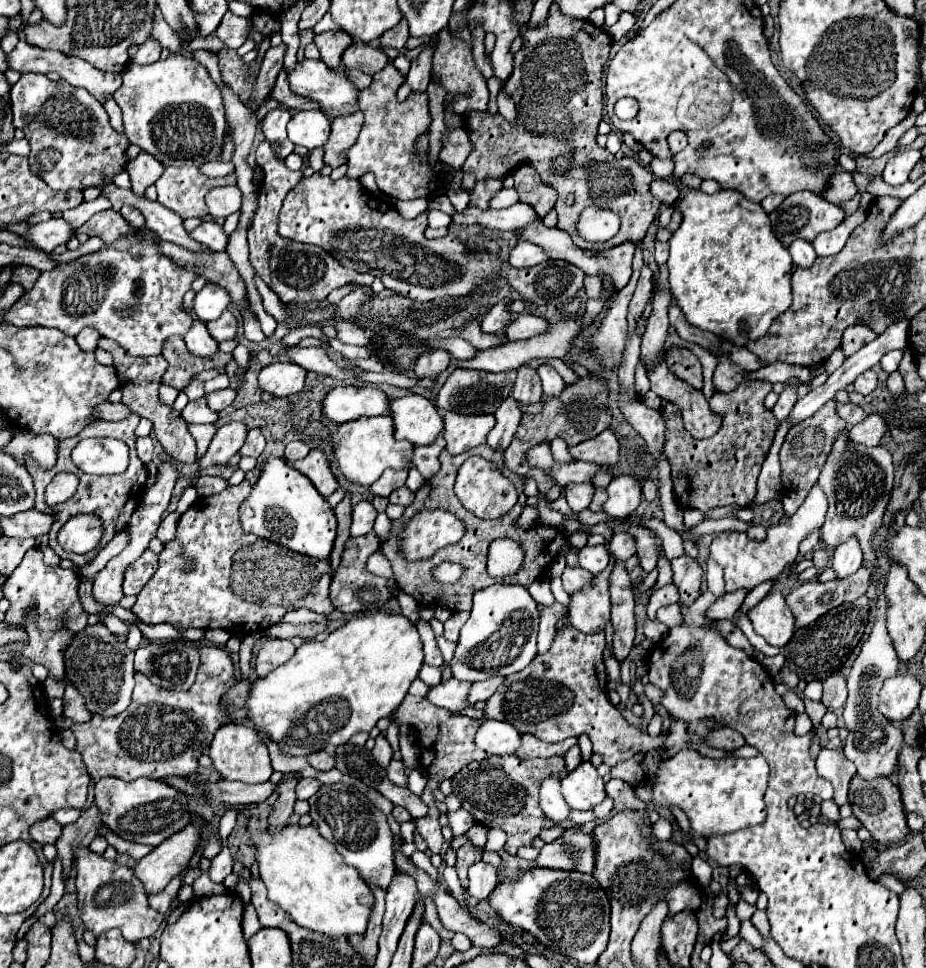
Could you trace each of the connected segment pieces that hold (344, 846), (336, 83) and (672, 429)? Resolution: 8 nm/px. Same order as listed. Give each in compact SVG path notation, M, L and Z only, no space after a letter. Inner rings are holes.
M342 783L322 785L320 791L310 799L310 817L318 825L320 835L338 849L338 853L344 857L348 865L360 871L360 877L368 885L388 889L392 877L396 875L392 831L386 821L386 815L380 809L376 809L366 799L366 795Z
M304 59L302 63L296 65L294 71L288 73L288 79L290 79L292 91L296 95L306 97L310 101L316 101L320 105L320 111L324 111L332 119L358 111L358 89L356 89L356 85L348 79L348 75L344 71L328 69L322 59L318 59L318 61Z
M760 379L746 380L730 393L714 393L709 400L713 412L724 413L722 427L710 439L694 439L682 427L682 417L676 405L666 405L662 411L666 419L666 445L664 453L672 467L674 495L682 507L696 507L708 511L716 505L750 505L756 495L756 479L760 465L768 455L768 449L778 427L776 417L764 409L764 397L772 391L772 383ZM704 465L712 465L712 473L704 473Z

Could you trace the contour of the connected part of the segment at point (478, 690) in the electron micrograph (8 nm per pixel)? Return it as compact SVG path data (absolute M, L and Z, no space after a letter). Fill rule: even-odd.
M490 677L486 681L480 683L472 683L470 695L468 695L468 703L474 705L476 701L486 701L488 697L492 697L492 693L504 683L504 677Z

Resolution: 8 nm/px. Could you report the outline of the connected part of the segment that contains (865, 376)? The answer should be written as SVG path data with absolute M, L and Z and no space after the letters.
M872 369L864 371L860 377L856 377L856 381L854 381L854 391L856 393L870 395L874 389L876 389L876 373Z

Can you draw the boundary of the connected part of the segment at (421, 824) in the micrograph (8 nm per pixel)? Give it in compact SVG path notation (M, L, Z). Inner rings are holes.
M414 695L404 697L400 709L394 715L394 723L396 725L408 725L412 729L412 735L416 737L416 745L420 749L420 753L418 753L420 769L426 773L426 779L428 779L428 783L426 783L426 787L420 795L420 799L428 807L428 815L416 821L416 831L426 839L432 853L440 853L442 843L444 843L444 837L440 833L440 815L442 813L436 807L434 791L440 787L440 783L444 779L452 779L462 767L470 765L472 761L484 761L488 757L474 743L476 729L480 729L482 723L478 719L470 719L466 715L452 715L446 709L432 705L428 701L428 697L414 697Z

